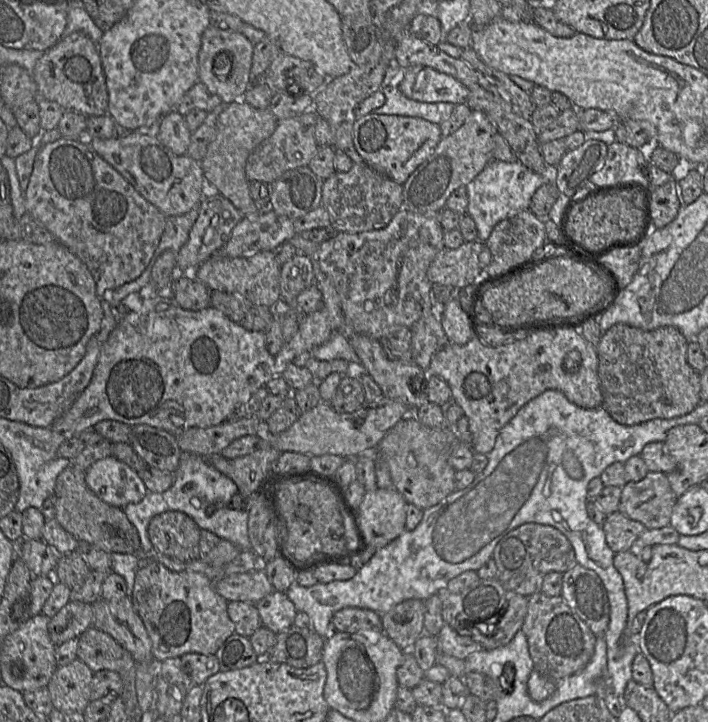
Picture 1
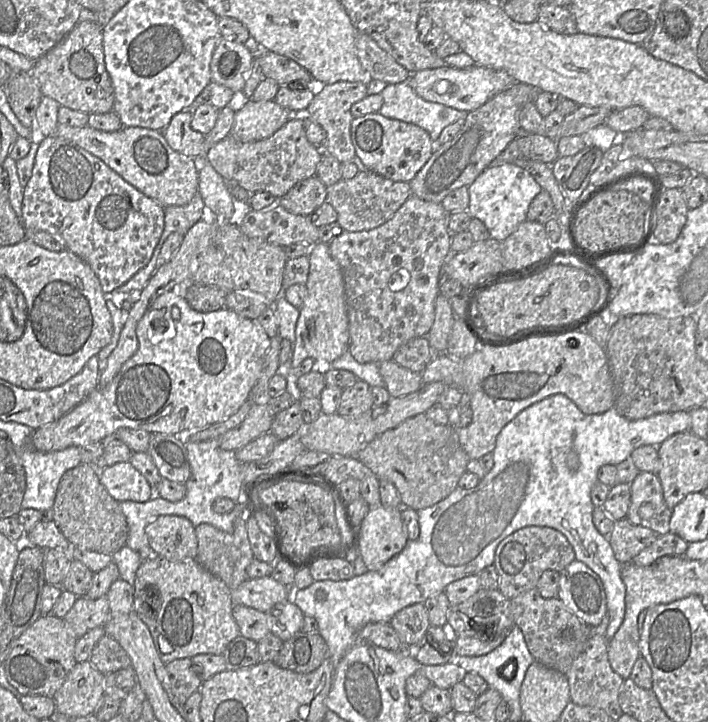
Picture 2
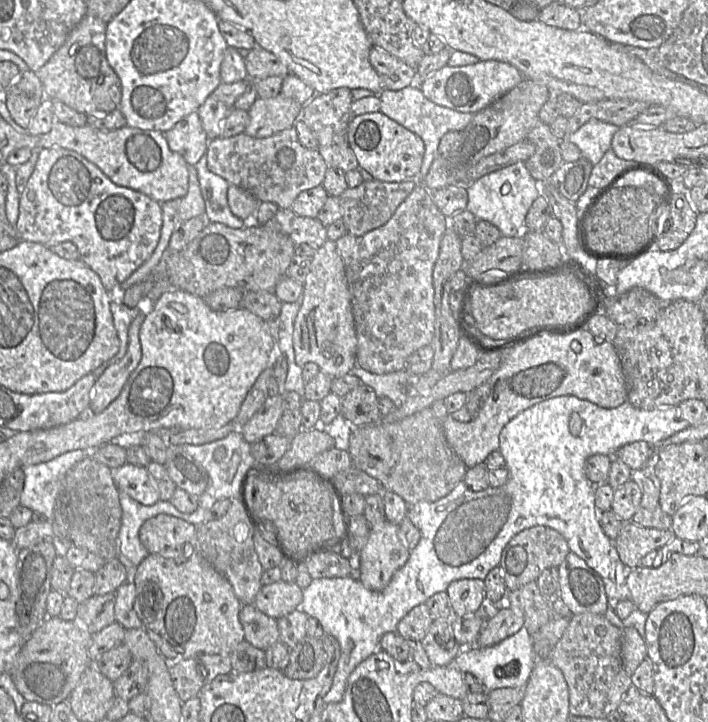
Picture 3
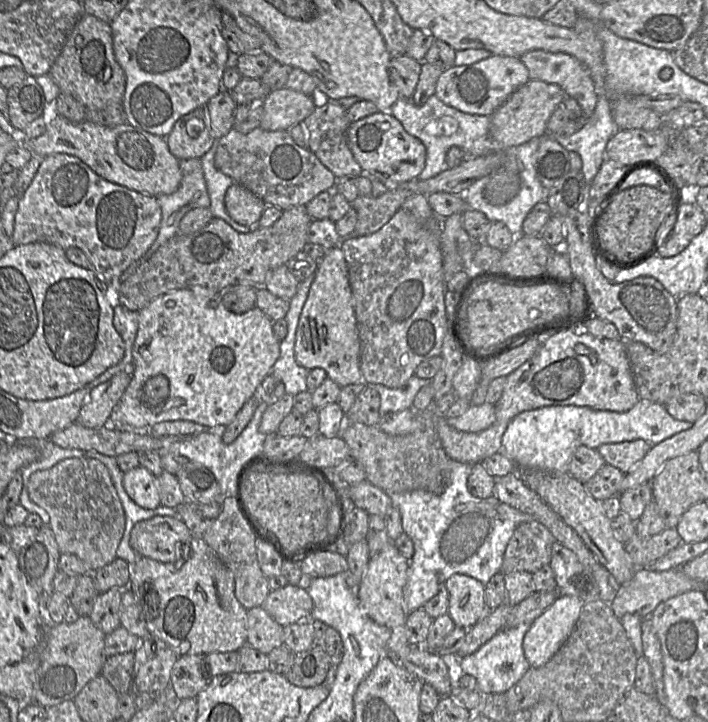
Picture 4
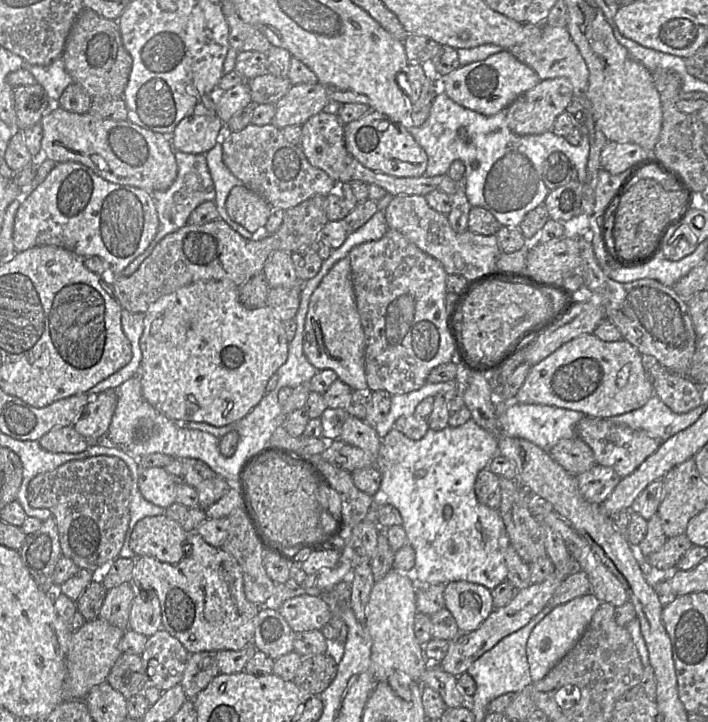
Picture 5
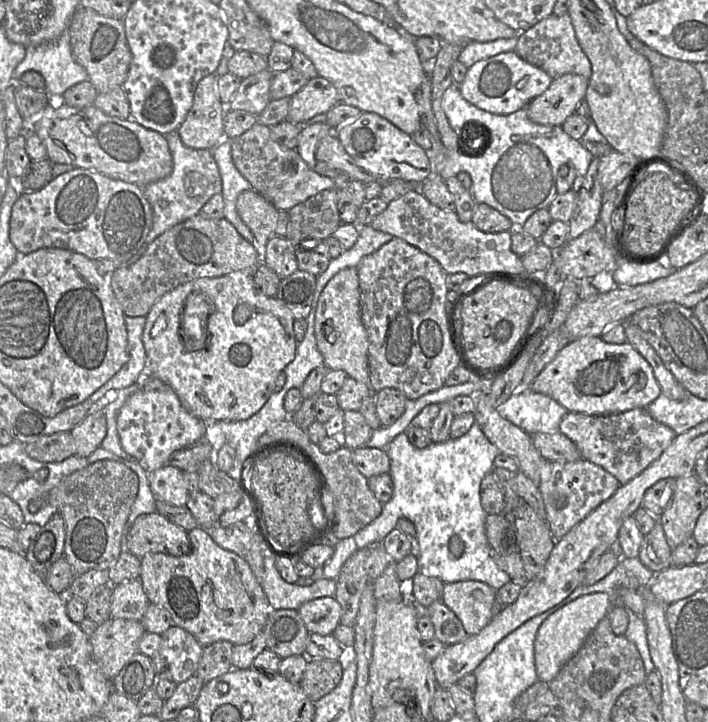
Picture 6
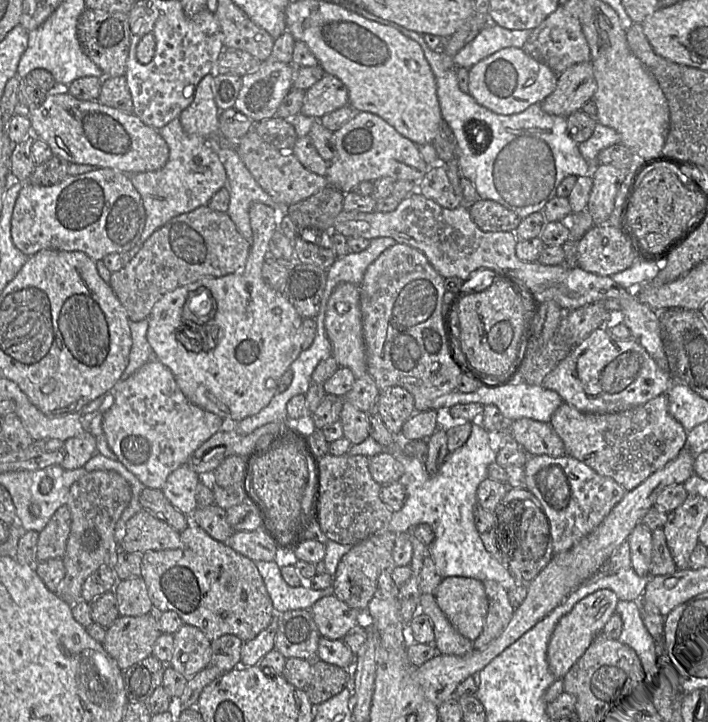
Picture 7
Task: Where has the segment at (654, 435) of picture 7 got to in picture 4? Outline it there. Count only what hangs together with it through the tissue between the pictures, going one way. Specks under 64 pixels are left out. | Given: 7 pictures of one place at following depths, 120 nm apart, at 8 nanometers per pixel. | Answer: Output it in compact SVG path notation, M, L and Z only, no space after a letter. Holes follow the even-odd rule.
M642 439L607 443L597 448L606 463L624 474L634 467L649 451L651 444Z

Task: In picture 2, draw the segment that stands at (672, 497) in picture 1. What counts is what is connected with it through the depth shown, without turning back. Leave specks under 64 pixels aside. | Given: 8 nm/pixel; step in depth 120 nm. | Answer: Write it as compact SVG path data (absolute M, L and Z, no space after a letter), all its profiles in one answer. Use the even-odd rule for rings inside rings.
M639 472L630 483L630 505L627 519L635 525L649 528L658 535L670 531L670 509L663 496L661 482L656 473Z

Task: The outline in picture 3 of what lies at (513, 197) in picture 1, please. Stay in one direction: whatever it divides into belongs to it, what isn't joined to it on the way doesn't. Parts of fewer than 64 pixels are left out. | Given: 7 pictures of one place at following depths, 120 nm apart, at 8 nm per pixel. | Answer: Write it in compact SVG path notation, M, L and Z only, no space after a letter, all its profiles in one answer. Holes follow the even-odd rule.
M516 162L489 173L467 186L466 210L477 220L496 226L504 237L517 237L524 232L524 221L532 203L541 195L541 185L531 176L525 162Z

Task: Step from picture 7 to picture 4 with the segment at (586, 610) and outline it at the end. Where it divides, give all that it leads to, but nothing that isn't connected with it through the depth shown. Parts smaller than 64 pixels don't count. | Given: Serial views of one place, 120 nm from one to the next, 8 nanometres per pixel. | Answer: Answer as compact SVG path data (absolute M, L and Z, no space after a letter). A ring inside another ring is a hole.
M560 595L531 625L523 649L531 668L547 663L572 632L585 603L573 595Z

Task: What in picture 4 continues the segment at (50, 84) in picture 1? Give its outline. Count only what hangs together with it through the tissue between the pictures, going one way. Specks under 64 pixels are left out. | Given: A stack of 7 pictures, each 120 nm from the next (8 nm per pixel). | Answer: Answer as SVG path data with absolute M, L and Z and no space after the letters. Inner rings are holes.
M83 14L71 30L60 54L48 73L60 89L81 102L86 109L122 103L126 76L116 60L111 24Z

